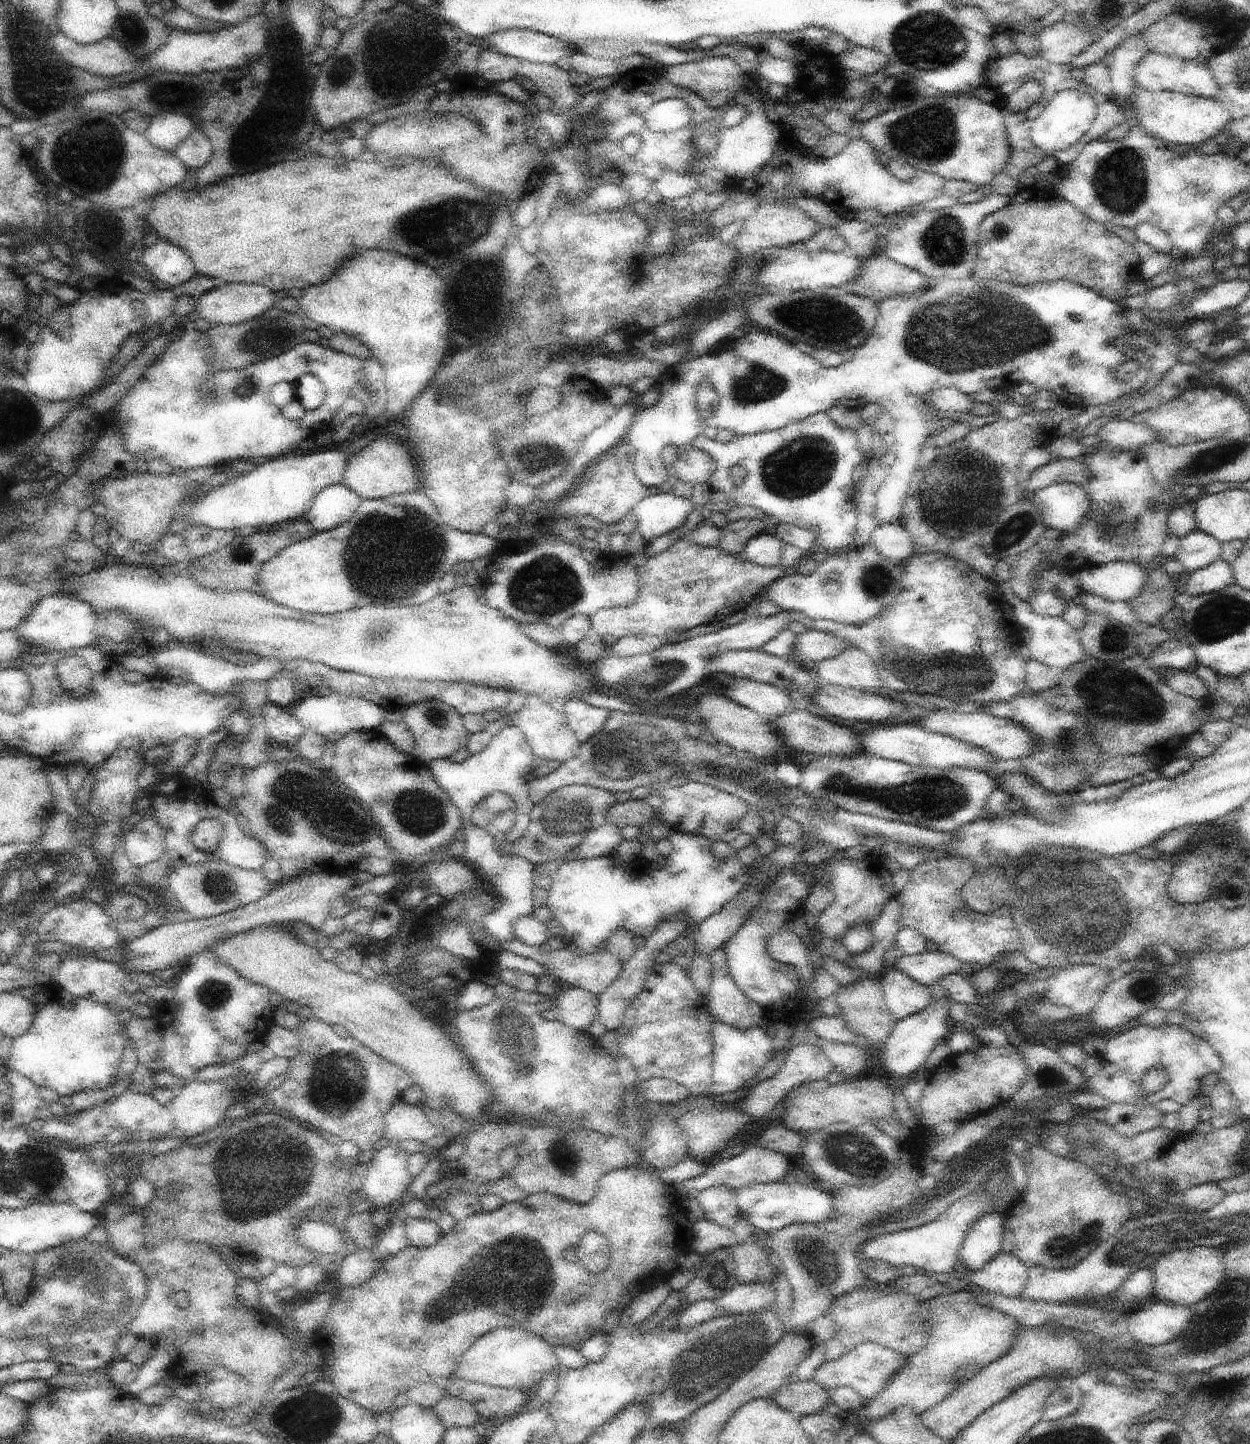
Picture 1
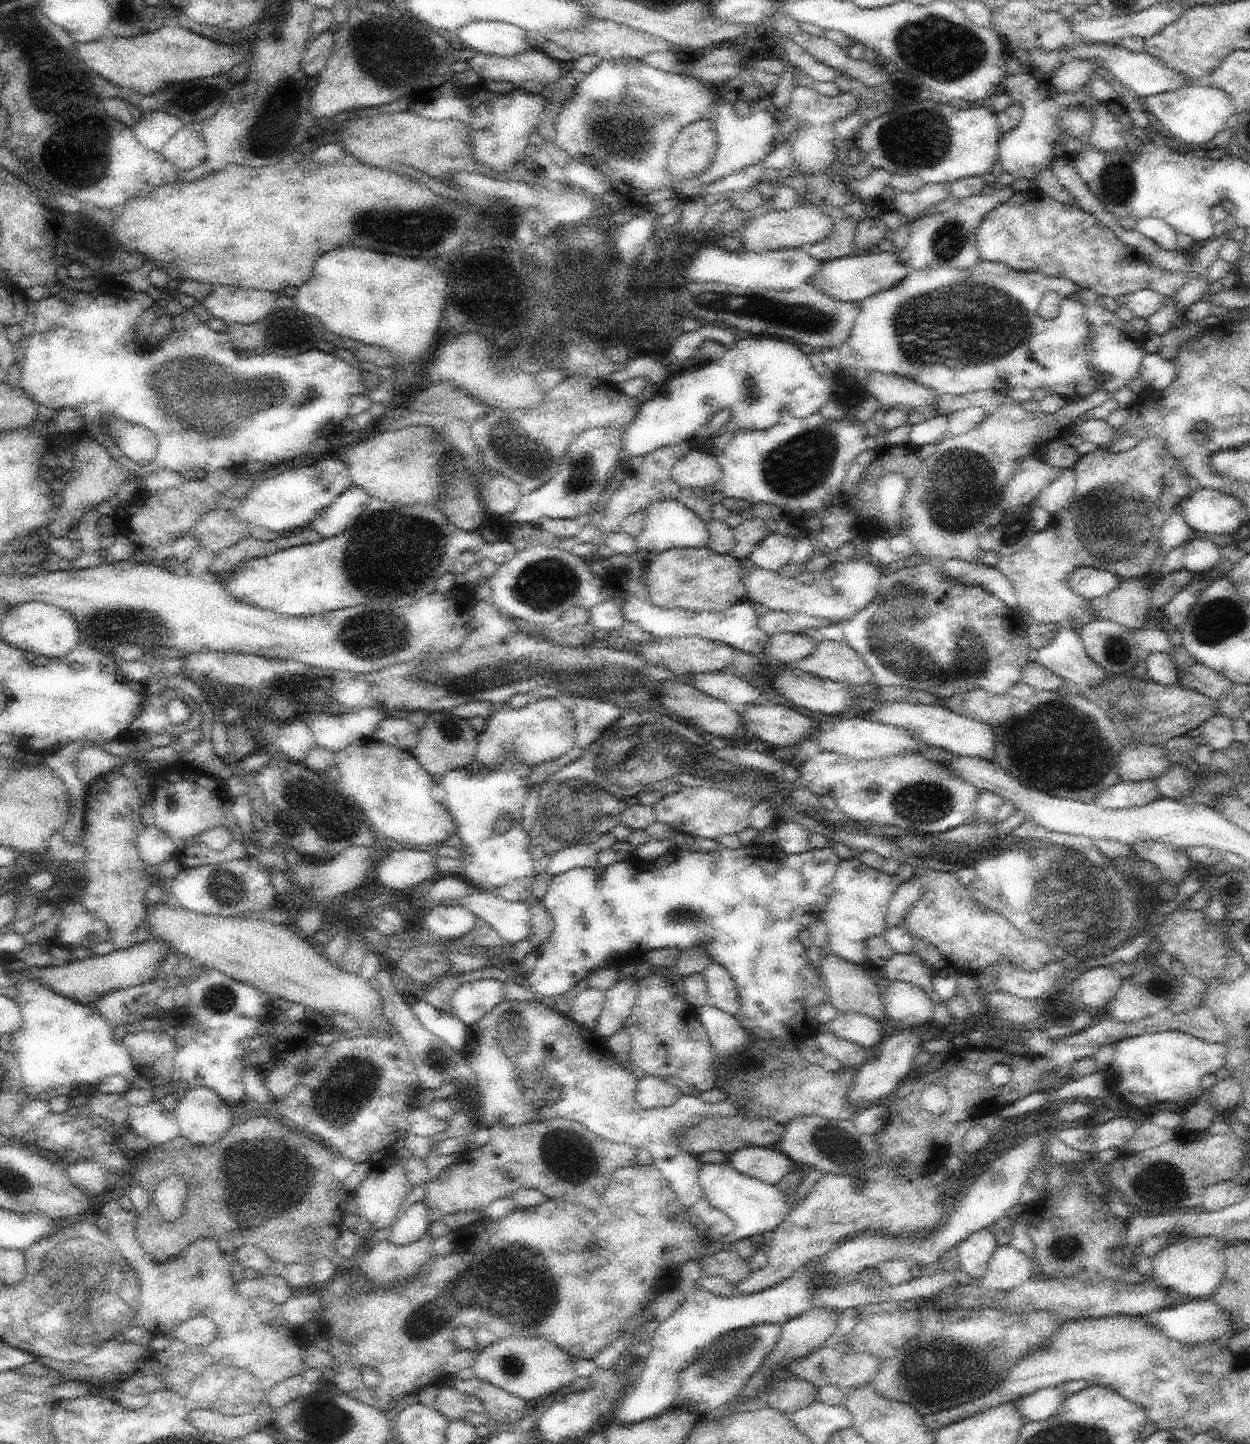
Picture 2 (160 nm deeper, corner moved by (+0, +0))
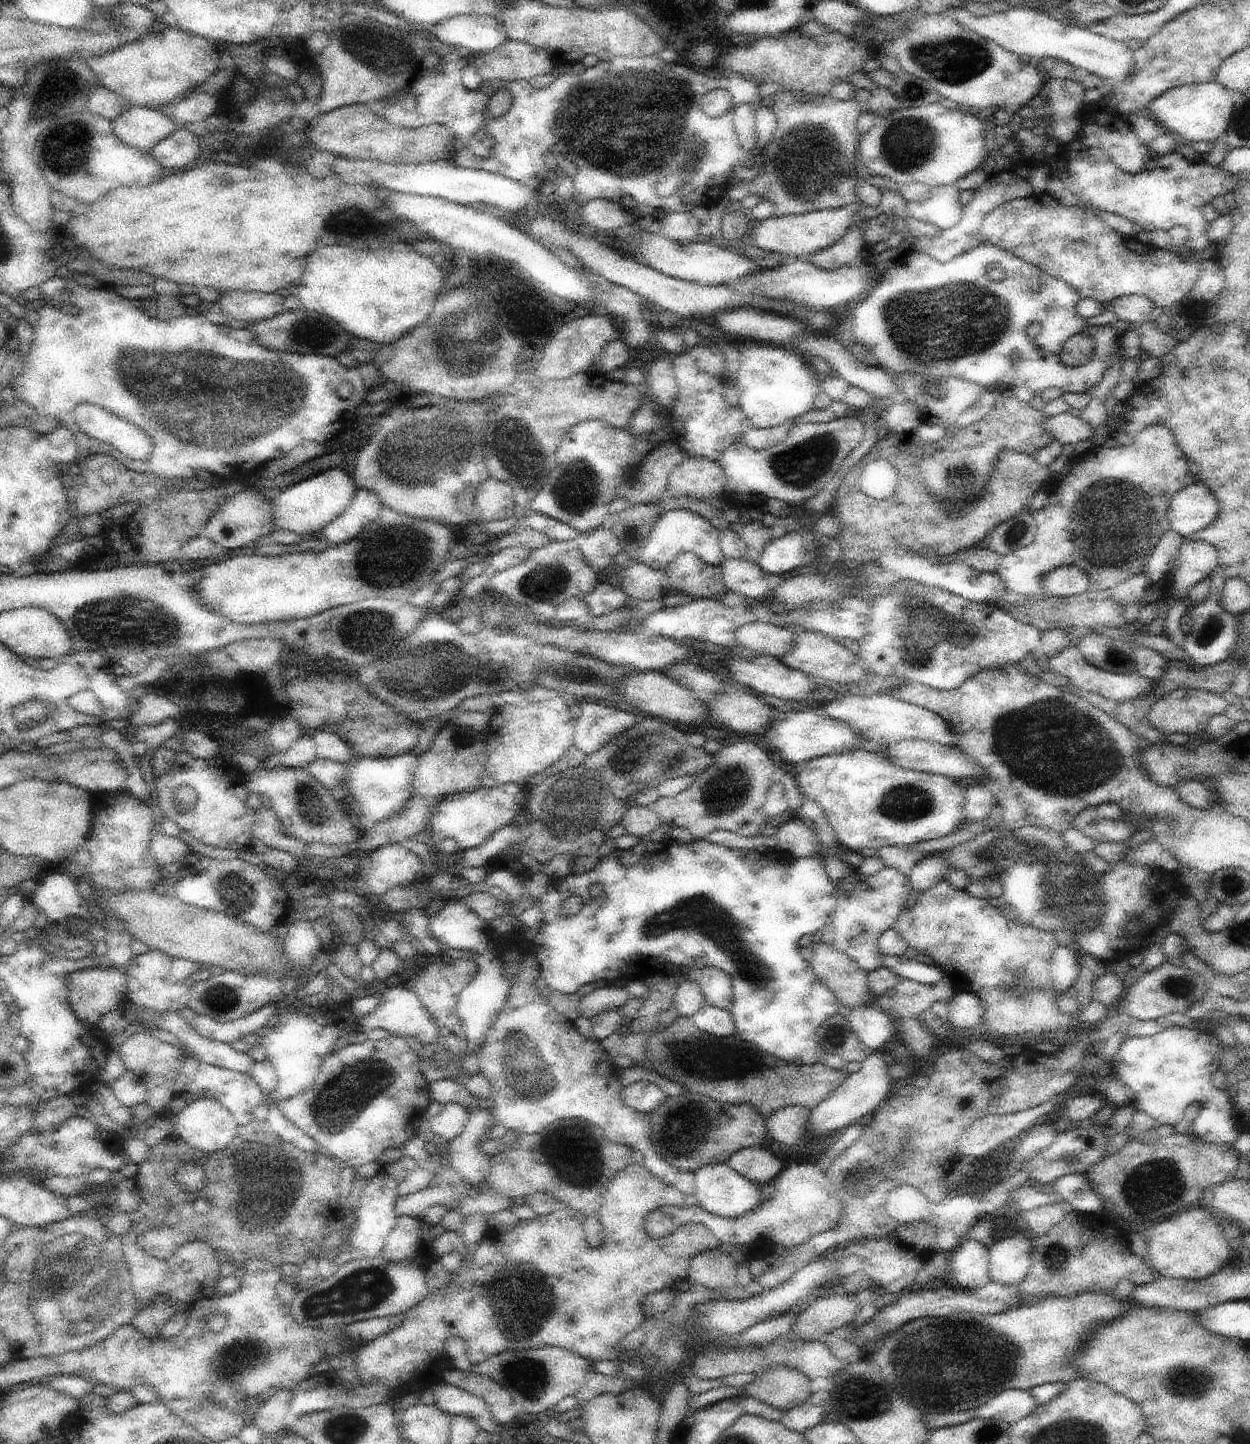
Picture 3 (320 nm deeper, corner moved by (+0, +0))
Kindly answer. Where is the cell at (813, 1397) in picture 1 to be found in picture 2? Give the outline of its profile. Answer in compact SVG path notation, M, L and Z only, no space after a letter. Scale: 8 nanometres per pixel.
M798 1377L777 1380L766 1397L768 1406L788 1415L812 1404L817 1398L816 1386Z

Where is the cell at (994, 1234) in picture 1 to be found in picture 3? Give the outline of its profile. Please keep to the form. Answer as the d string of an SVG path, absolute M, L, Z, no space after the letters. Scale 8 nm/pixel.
M972 1239L962 1243L951 1262L952 1284L969 1291L984 1288L991 1281L988 1248Z

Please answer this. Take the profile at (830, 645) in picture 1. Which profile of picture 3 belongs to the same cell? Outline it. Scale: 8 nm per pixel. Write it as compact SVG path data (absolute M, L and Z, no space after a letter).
M757 619L740 625L736 629L735 638L737 644L748 652L779 659L794 646L796 632L792 627Z

